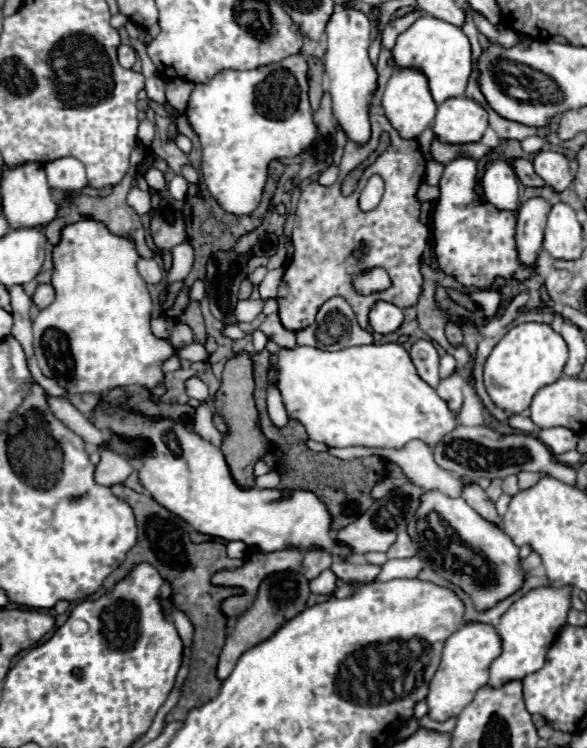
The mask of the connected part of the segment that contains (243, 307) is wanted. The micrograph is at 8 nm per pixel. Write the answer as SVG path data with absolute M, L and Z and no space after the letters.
M258 299L258 301L238 301L238 305L234 307L234 313L236 313L236 319L238 321L252 321L264 307L265 301Z

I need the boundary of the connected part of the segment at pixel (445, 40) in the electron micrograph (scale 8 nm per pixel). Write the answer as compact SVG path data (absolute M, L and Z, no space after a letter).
M420 15L396 41L392 49L392 59L396 67L414 67L420 69L430 83L430 93L436 103L442 103L450 97L464 95L472 73L472 51L470 41L460 27L436 19L432 15Z

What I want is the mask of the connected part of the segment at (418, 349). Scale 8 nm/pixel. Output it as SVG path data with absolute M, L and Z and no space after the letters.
M418 339L416 343L412 343L412 347L410 347L410 359L412 359L412 363L418 369L418 375L430 387L436 387L436 383L440 381L440 375L438 375L438 351L432 345L432 341Z

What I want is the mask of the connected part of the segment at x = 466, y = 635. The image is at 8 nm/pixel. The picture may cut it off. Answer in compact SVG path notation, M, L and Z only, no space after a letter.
M470 623L458 629L446 641L438 671L430 681L430 691L426 695L428 717L440 723L444 723L450 717L456 717L474 699L476 691L488 683L488 667L500 655L500 651L502 651L500 635L492 625Z

